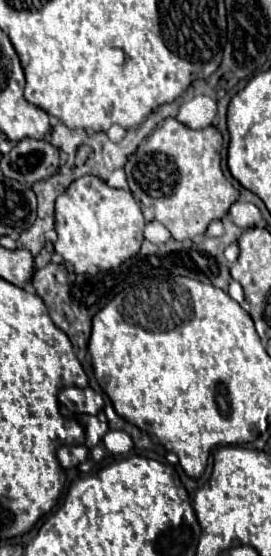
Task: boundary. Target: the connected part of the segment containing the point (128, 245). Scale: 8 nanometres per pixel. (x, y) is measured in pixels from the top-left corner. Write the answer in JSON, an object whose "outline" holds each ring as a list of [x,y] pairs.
{"outline":[[[82,176],[56,200],[58,240],[54,242],[54,250],[64,258],[64,266],[72,274],[112,270],[138,254],[144,240],[144,224],[140,204],[130,190],[110,188],[96,176]]]}

